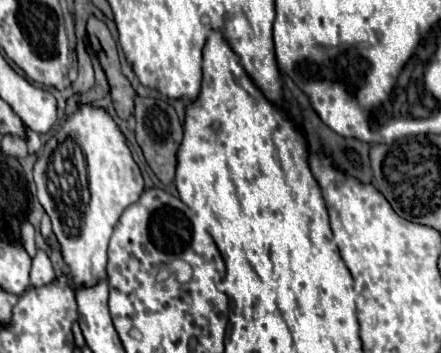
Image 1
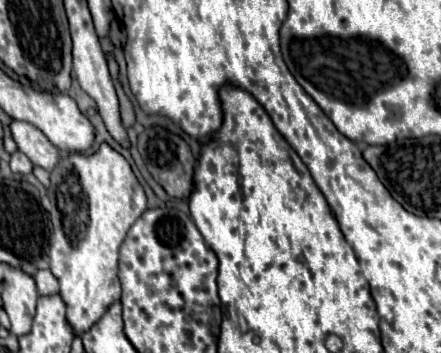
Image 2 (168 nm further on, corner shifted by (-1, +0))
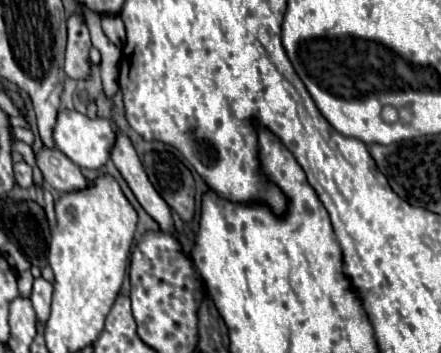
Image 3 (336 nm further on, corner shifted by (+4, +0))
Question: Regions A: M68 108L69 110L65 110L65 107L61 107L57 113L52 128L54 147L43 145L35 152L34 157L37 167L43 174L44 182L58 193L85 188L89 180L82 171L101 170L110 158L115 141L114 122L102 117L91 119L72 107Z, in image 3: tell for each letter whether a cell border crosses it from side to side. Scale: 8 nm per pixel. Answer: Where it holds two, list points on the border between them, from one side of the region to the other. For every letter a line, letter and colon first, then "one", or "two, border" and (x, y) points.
A: two, border (54, 147), (69, 158), (83, 169)

